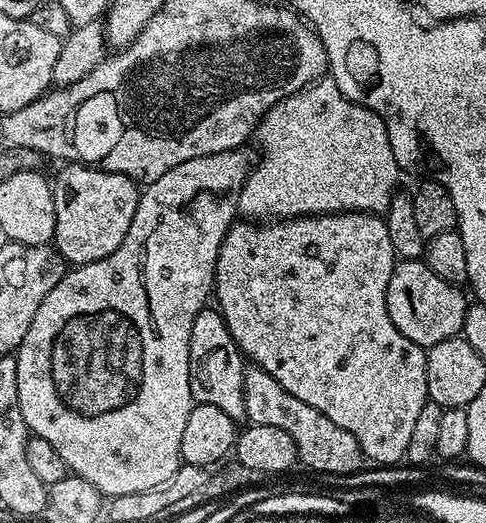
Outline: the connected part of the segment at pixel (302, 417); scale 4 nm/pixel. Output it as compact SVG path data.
M248 364L244 367L244 399L246 400L245 419L253 426L266 428L282 428L294 440L296 457L305 462L308 470L324 473L354 473L365 465L366 459L358 440L346 432L346 428L338 428L330 416L318 412L318 408L310 408L298 396L290 396L270 372L261 366Z

